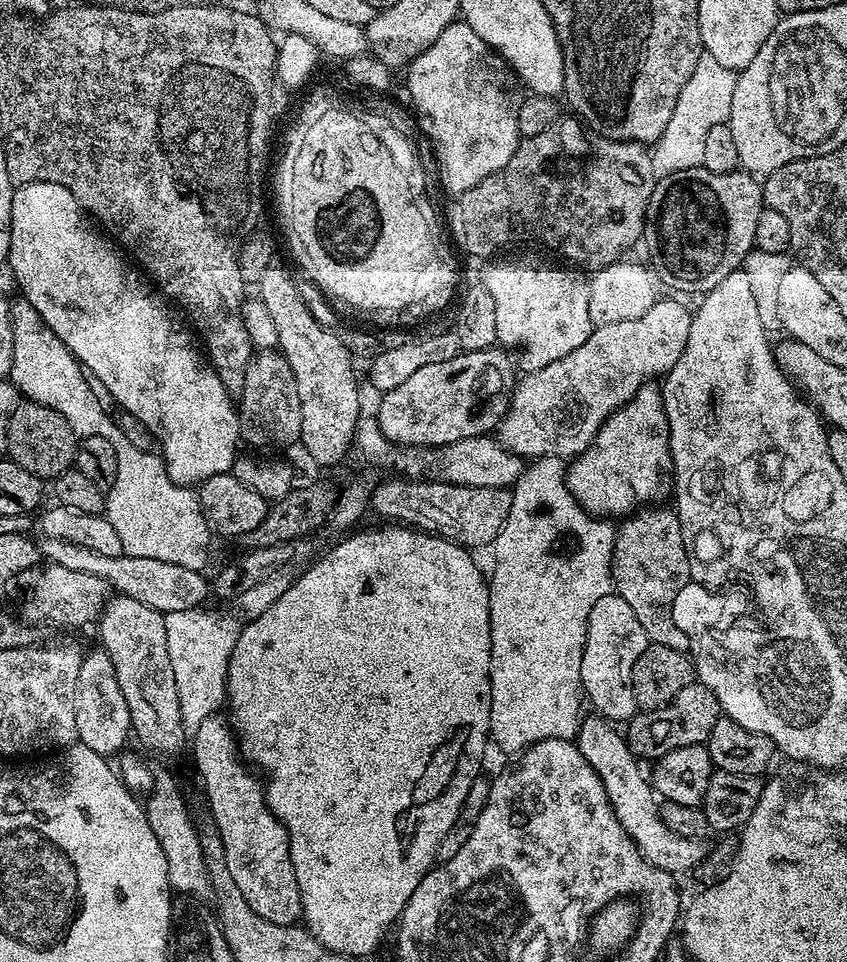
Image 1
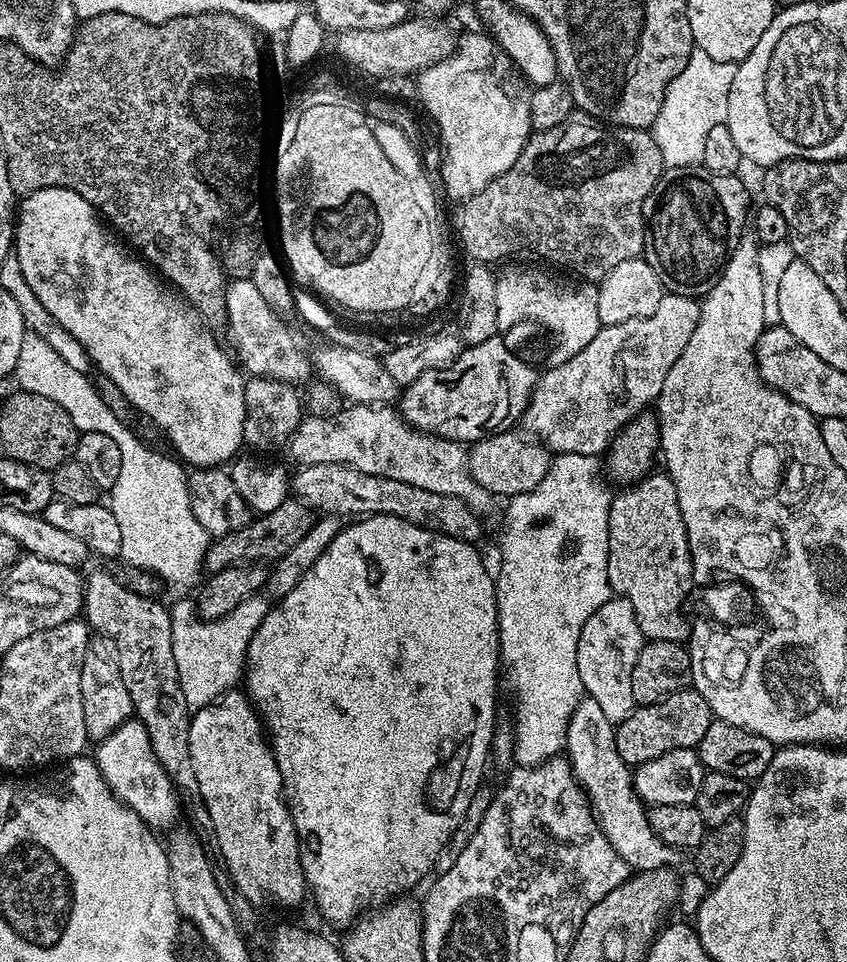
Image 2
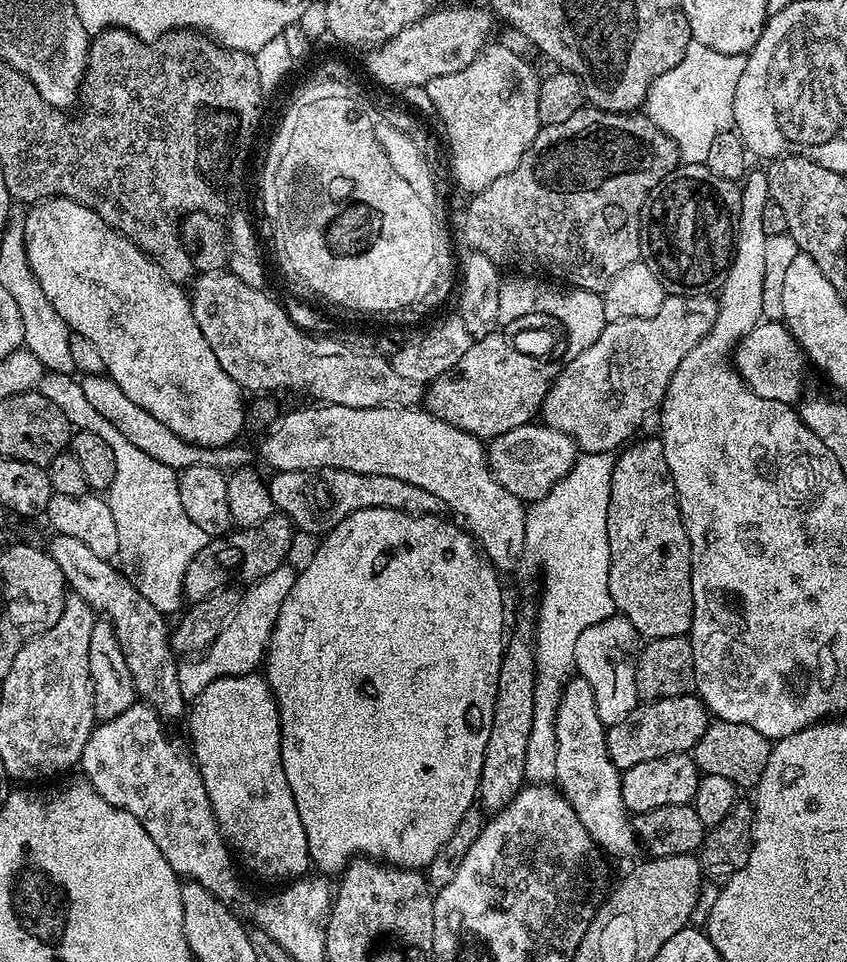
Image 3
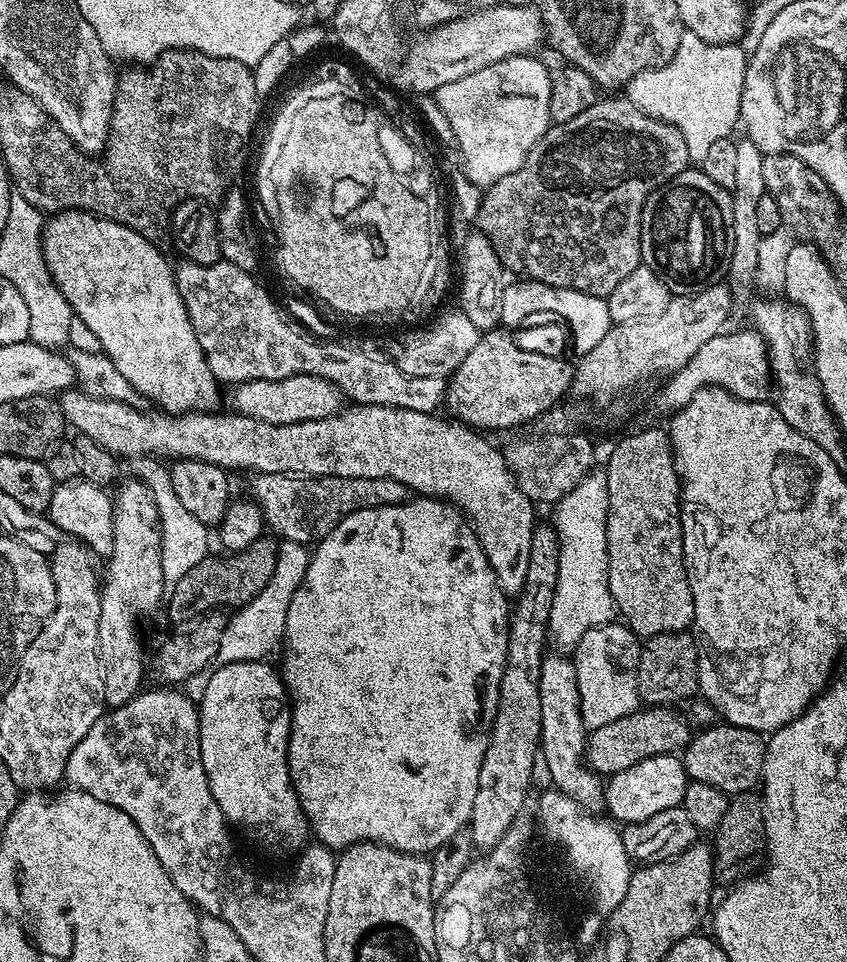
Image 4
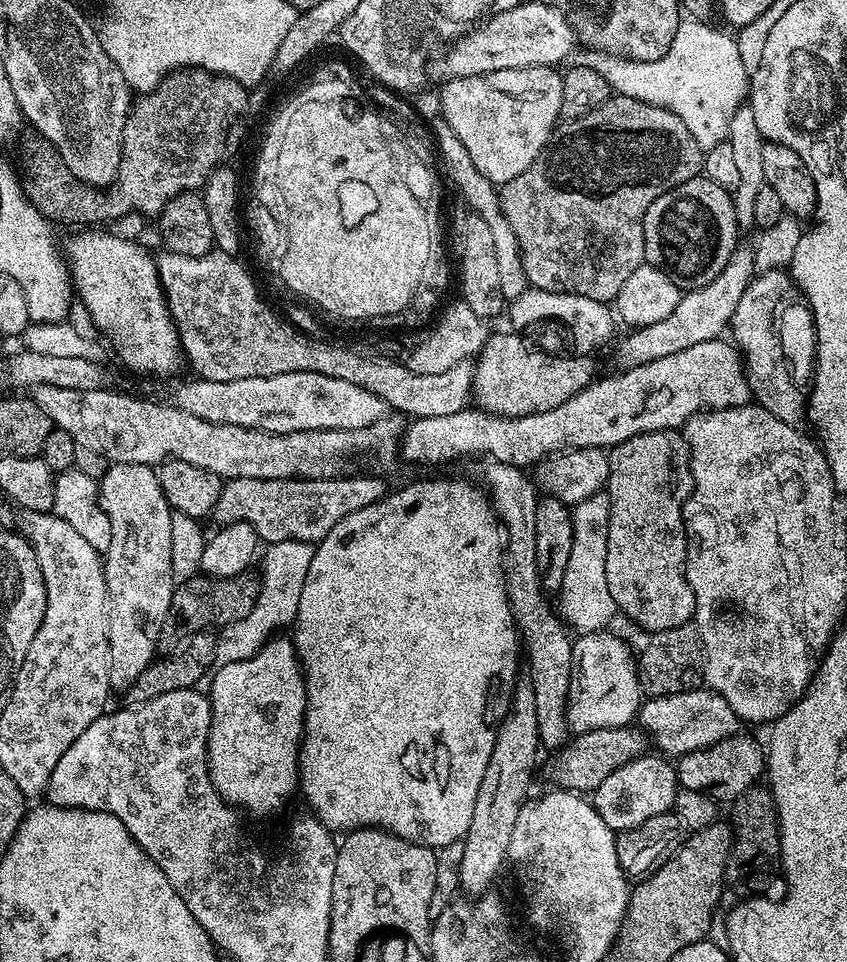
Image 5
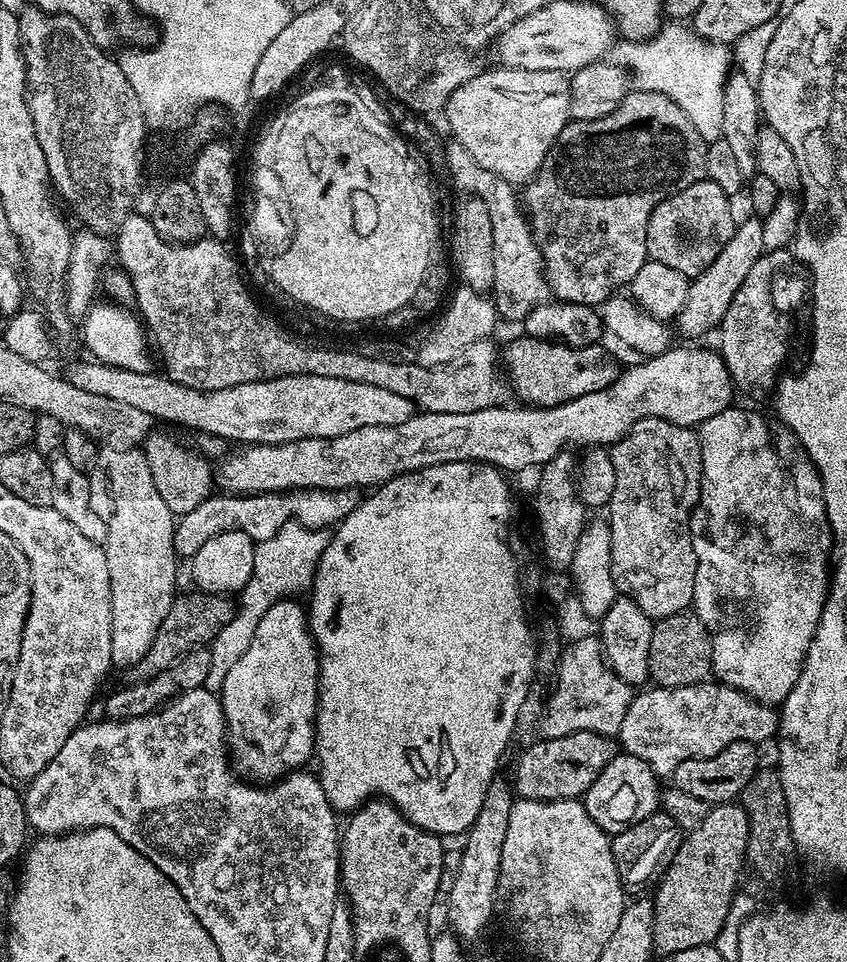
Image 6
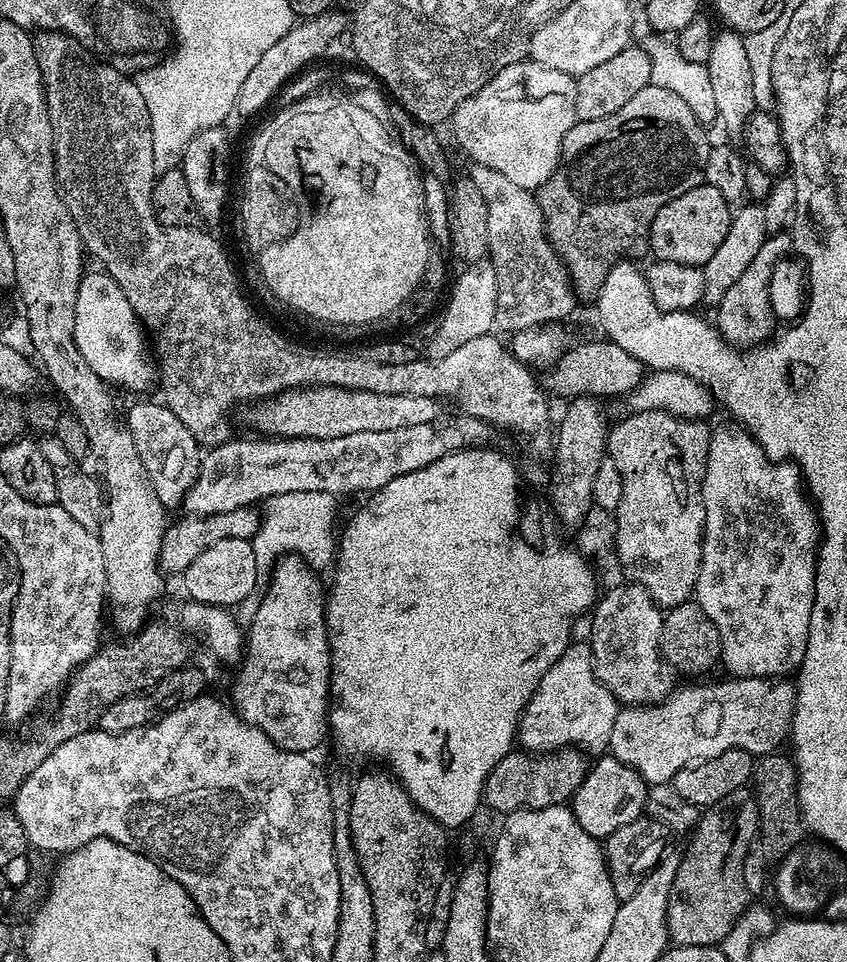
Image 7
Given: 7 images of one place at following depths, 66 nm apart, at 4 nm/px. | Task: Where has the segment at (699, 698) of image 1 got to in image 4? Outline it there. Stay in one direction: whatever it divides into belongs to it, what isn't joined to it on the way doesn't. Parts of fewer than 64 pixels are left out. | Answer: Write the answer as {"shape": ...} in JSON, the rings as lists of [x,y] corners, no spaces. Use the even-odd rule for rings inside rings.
{"shape":[[[648,706],[643,710],[626,714],[626,718],[618,718],[618,722],[606,722],[606,726],[598,726],[589,731],[586,763],[597,776],[607,778],[618,774],[622,770],[630,770],[630,766],[638,766],[638,762],[642,762],[651,756],[667,756],[669,754],[679,753],[688,747],[688,741],[694,735],[693,725],[687,719],[685,720],[671,707]]]}

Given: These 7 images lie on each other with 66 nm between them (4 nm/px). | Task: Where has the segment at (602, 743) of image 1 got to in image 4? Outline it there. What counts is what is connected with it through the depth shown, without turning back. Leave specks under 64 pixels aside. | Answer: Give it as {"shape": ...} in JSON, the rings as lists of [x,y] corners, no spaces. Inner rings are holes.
{"shape":[[[545,655],[540,667],[540,697],[542,698],[542,730],[540,752],[550,766],[550,778],[555,791],[574,798],[589,812],[596,814],[605,807],[605,785],[586,763],[586,749],[590,729],[580,713],[580,690],[576,677],[576,665],[567,655]]]}

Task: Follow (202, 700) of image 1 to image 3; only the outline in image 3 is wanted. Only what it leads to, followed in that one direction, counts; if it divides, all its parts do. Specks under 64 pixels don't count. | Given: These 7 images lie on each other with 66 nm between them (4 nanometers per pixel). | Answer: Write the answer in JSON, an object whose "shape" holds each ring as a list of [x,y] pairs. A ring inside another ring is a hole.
{"shape":[[[285,562],[278,566],[266,578],[255,581],[247,593],[241,595],[236,604],[234,614],[226,622],[222,634],[214,638],[207,652],[199,658],[188,658],[179,665],[177,670],[178,685],[186,698],[195,698],[203,694],[206,686],[223,676],[247,676],[255,673],[264,663],[268,650],[270,634],[278,622],[278,614],[282,610],[282,602],[286,602],[286,594],[296,585],[297,569]]]}

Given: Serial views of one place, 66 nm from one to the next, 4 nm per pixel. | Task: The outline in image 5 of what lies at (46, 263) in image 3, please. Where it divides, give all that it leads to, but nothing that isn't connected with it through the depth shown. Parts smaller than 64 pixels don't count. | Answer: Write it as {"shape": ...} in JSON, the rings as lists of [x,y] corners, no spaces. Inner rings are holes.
{"shape":[[[80,230],[77,236],[68,240],[66,263],[71,273],[71,285],[75,295],[84,303],[88,316],[112,339],[120,360],[132,372],[145,372],[148,376],[181,375],[180,367],[185,367],[184,349],[180,347],[180,335],[176,333],[176,323],[168,309],[164,297],[164,287],[160,284],[160,275],[156,261],[147,256],[138,245],[124,236],[115,236],[112,232],[100,230]]]}

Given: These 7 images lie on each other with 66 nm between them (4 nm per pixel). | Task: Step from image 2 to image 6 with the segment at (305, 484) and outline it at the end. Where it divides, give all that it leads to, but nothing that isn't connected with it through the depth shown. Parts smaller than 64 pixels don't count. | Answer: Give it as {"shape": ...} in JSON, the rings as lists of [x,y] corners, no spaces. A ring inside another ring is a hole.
{"shape":[[[297,488],[290,492],[259,492],[253,496],[213,494],[202,502],[202,506],[176,520],[176,555],[191,558],[202,546],[202,542],[210,542],[210,538],[218,538],[218,534],[227,532],[241,532],[253,542],[274,538],[274,534],[278,534],[278,530],[282,530],[282,526],[289,521],[307,528],[328,530],[345,520],[360,504],[361,499],[361,493],[355,488]]]}

